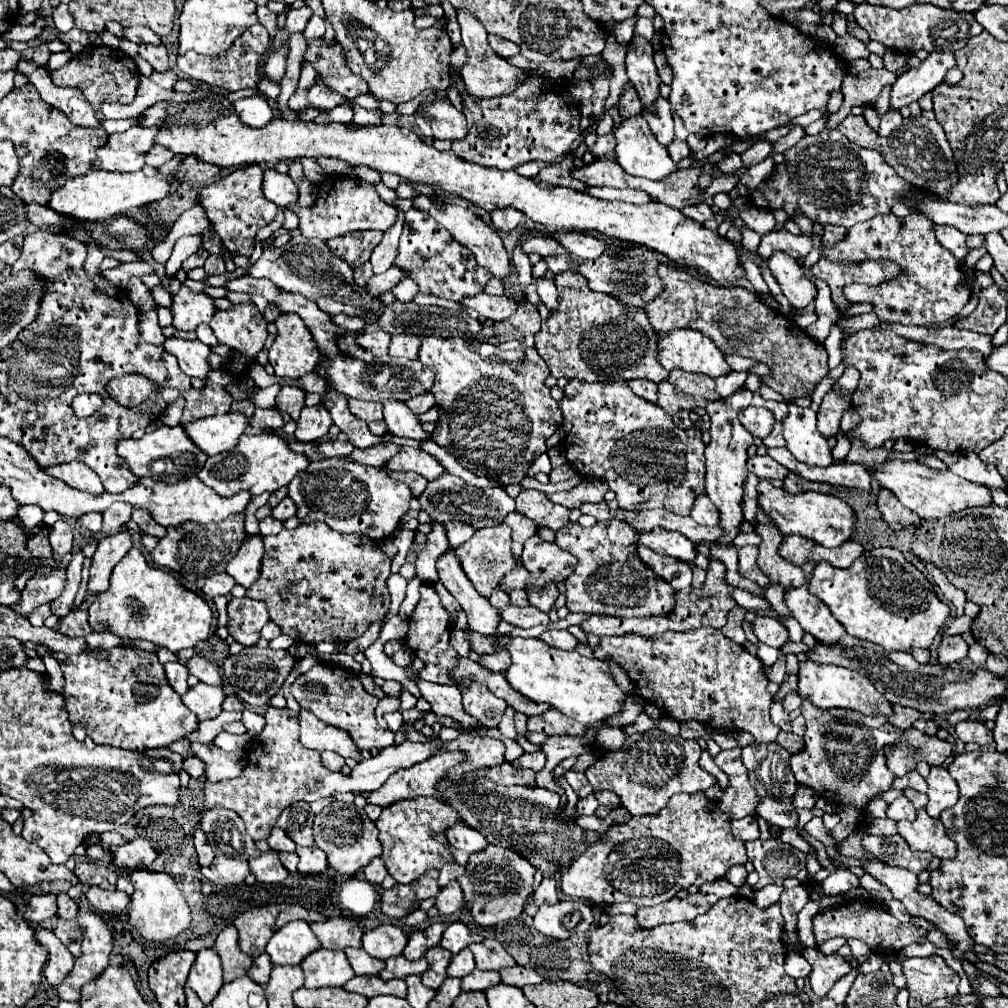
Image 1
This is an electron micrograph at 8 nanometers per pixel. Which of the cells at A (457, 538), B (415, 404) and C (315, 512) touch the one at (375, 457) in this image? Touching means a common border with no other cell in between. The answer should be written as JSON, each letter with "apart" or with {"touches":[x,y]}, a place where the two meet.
{"A":"apart","B":"apart","C":{"touches":[367,464]}}

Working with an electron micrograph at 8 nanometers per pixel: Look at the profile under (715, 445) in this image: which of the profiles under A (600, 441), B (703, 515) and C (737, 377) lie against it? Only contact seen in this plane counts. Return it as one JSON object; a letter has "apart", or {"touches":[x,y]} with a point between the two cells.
{"A":{"touches":[705,469]},"B":{"touches":[714,507]},"C":{"touches":[733,393]}}

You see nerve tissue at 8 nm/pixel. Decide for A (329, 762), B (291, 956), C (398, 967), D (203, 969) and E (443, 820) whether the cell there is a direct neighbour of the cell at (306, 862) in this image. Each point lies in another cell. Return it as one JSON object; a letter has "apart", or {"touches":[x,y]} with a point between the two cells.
{"A":"apart","B":"apart","C":"apart","D":"apart","E":"apart"}

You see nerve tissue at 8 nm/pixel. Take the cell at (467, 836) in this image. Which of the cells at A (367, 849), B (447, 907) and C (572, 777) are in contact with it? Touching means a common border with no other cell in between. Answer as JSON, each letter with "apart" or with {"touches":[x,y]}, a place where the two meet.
{"A":"apart","B":"apart","C":"apart"}

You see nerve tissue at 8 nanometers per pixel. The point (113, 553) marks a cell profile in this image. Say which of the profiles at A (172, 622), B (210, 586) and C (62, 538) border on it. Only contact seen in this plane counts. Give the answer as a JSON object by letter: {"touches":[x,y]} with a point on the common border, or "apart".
{"A":{"touches":[111,572]},"B":"apart","C":"apart"}

